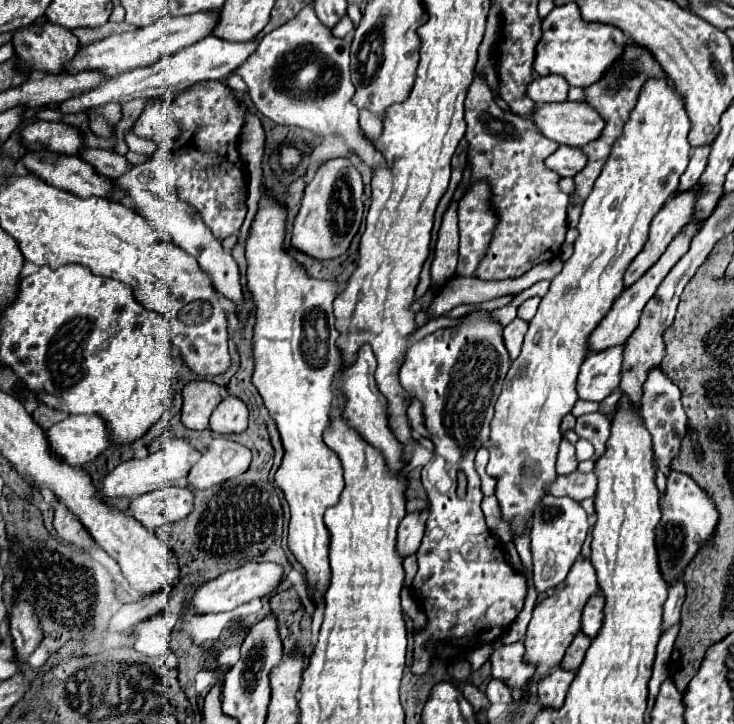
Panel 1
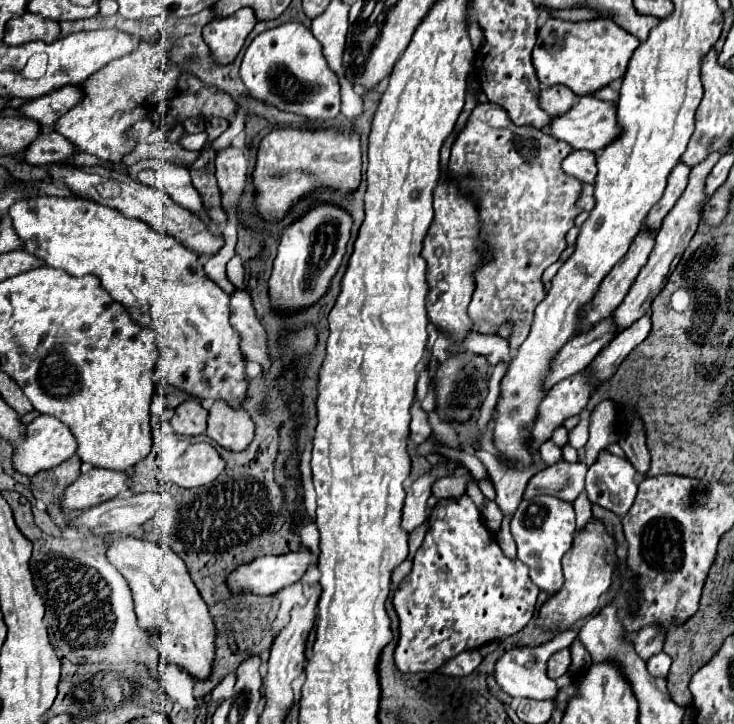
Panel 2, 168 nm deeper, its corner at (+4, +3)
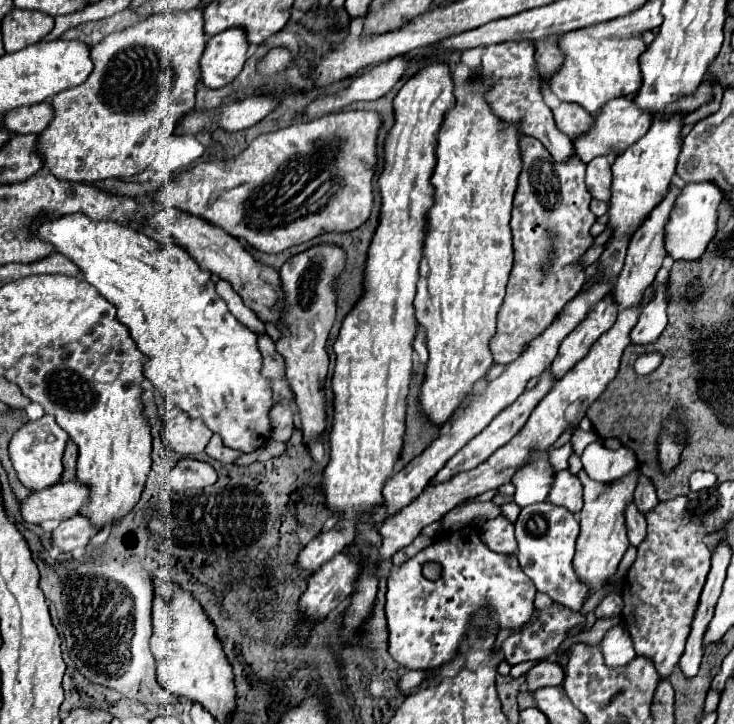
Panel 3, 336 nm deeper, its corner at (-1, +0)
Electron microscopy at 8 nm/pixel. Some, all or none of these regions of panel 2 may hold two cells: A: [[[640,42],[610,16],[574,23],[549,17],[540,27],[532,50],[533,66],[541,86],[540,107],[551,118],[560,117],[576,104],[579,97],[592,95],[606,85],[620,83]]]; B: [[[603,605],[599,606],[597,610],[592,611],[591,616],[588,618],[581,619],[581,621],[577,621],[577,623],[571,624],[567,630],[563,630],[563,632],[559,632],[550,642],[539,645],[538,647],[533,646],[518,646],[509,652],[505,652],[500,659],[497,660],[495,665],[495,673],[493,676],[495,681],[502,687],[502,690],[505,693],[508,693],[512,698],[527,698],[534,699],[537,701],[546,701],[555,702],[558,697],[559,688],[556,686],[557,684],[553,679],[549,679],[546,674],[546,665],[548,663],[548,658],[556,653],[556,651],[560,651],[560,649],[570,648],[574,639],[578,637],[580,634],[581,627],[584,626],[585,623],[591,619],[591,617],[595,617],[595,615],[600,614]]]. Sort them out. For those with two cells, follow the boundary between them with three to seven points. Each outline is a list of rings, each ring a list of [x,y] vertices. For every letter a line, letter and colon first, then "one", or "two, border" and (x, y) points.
A: two, border (541, 90), (548, 86), (565, 85), (579, 96)
B: one

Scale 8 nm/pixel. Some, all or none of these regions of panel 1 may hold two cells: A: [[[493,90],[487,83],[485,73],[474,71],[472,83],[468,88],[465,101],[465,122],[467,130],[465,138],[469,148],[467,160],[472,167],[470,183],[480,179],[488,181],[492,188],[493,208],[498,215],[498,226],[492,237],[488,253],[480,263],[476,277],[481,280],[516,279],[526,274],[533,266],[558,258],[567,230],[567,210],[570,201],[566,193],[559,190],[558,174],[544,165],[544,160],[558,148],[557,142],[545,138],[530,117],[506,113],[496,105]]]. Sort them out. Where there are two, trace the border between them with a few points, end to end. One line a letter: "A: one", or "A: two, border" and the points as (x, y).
A: one

